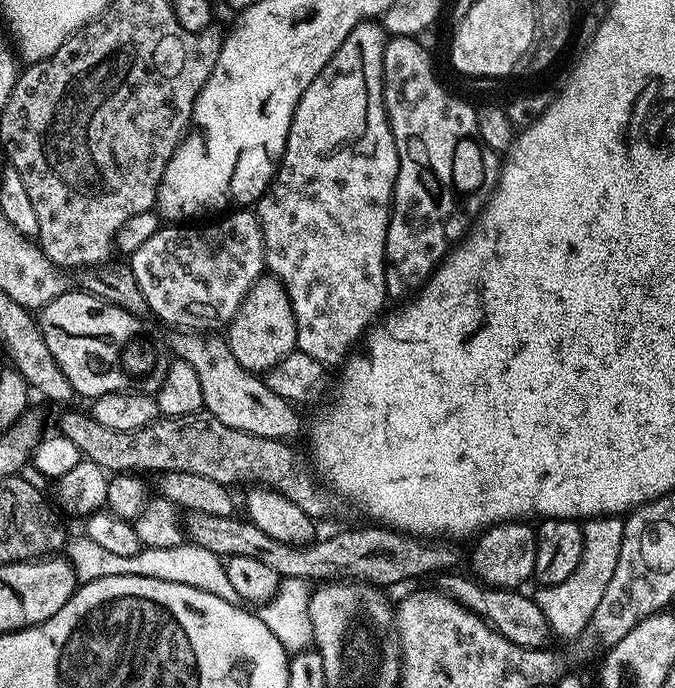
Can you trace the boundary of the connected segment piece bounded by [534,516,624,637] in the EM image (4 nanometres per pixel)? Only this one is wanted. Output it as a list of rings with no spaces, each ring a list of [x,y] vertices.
[[[620,516],[588,518],[583,521],[582,527],[582,558],[574,574],[570,574],[566,582],[549,588],[540,586],[534,592],[535,602],[546,614],[549,623],[566,636],[579,637],[592,621],[594,610],[598,610],[598,602],[602,602],[602,594],[606,594],[606,586],[610,586],[610,578],[614,578],[614,566],[618,566],[618,554],[622,550],[624,537],[624,520]]]

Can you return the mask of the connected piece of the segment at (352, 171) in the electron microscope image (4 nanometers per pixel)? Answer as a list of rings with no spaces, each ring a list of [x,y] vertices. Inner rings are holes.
[[[379,23],[360,24],[346,42],[338,46],[318,78],[310,82],[292,115],[288,144],[284,147],[276,177],[254,208],[264,235],[267,271],[283,281],[292,300],[296,314],[296,348],[310,354],[310,358],[322,366],[339,365],[353,351],[352,343],[359,336],[361,339],[381,315],[380,307],[384,304],[384,247],[398,187],[393,172],[402,170],[401,153],[383,150],[378,154],[363,154],[359,150],[364,127],[364,85],[360,65],[361,55],[366,51],[360,40],[383,41],[385,36],[385,29]]]

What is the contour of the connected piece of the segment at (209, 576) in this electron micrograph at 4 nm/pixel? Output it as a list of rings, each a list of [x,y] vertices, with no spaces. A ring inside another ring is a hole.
[[[80,534],[67,541],[66,559],[76,573],[77,581],[97,580],[107,576],[145,576],[158,578],[162,582],[178,582],[186,586],[200,588],[206,594],[218,594],[218,598],[230,601],[237,599],[234,586],[230,586],[230,578],[226,578],[225,561],[200,544],[185,542],[176,548],[145,548],[133,557],[112,554],[103,546],[92,541],[87,534]]]

